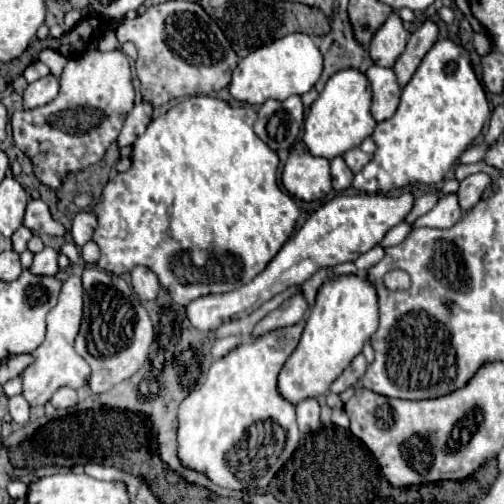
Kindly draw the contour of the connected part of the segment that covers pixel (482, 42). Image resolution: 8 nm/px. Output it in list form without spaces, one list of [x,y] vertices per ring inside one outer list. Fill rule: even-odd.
[[[474,31],[472,43],[474,43],[476,53],[482,53],[482,55],[484,55],[484,53],[490,51],[490,39],[488,39],[488,35],[484,35],[484,33],[480,33],[480,31]]]

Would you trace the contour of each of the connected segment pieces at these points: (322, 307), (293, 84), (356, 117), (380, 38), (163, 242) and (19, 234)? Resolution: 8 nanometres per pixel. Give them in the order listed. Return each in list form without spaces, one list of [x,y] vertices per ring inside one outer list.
[[[350,275],[324,281],[308,313],[302,339],[278,375],[278,391],[292,405],[328,391],[378,327],[378,297],[368,279]]]
[[[292,33],[240,59],[238,67],[232,71],[232,81],[228,85],[228,91],[236,101],[262,105],[268,99],[284,101],[290,95],[308,93],[316,85],[320,75],[322,75],[322,53],[312,43],[310,35]]]
[[[346,69],[336,75],[332,75],[320,93],[320,97],[312,103],[310,115],[304,123],[304,143],[308,151],[316,157],[324,157],[332,161],[334,157],[344,155],[352,147],[358,147],[366,137],[372,135],[376,121],[370,115],[370,101],[372,101],[372,89],[366,81],[364,73],[356,69]]]
[[[390,13],[390,17],[378,29],[378,33],[374,35],[374,39],[368,47],[372,61],[380,67],[392,67],[396,63],[396,59],[404,53],[408,37],[410,37],[410,33],[404,29],[402,19],[396,13]]]
[[[208,95],[190,97],[190,99],[182,101],[180,105],[174,105],[168,113],[152,119],[148,129],[132,145],[130,171],[116,175],[104,187],[100,203],[92,209],[92,213],[98,215],[98,229],[94,231],[94,241],[98,243],[98,247],[102,251],[102,257],[98,259],[98,267],[112,275],[122,275],[122,273],[130,273],[136,265],[144,265],[156,273],[160,287],[164,287],[170,293],[170,297],[180,305],[188,305],[190,301],[194,301],[202,295],[234,291],[234,289],[246,285],[248,281],[252,281],[260,271],[264,271],[264,267],[270,263],[270,259],[280,251],[280,247],[292,235],[292,231],[296,227],[296,219],[300,217],[300,209],[296,207],[292,197],[278,187],[278,183],[276,183],[278,181],[276,171],[278,171],[278,163],[280,163],[278,155],[260,137],[256,137],[256,133],[252,131],[254,123],[256,123],[254,109],[230,109],[228,103],[208,97]]]
[[[20,227],[20,229],[12,235],[12,245],[14,245],[14,249],[16,249],[18,253],[22,253],[22,251],[26,249],[26,243],[30,241],[32,235],[34,235],[34,233],[32,233],[28,227]]]

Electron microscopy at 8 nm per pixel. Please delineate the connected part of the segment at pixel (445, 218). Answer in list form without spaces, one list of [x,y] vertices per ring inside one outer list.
[[[450,193],[450,195],[442,197],[432,211],[418,217],[412,223],[412,229],[418,229],[418,227],[452,227],[456,221],[460,221],[460,217],[462,217],[462,211],[458,207],[458,199],[454,193]]]

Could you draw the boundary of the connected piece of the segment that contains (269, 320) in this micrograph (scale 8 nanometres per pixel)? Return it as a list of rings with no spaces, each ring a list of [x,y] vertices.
[[[296,293],[294,297],[284,301],[278,309],[268,313],[262,321],[256,323],[256,327],[252,329],[252,339],[266,335],[268,331],[274,331],[274,329],[280,329],[280,327],[296,325],[300,319],[304,319],[306,311],[308,311],[306,299],[302,297],[302,293]]]

